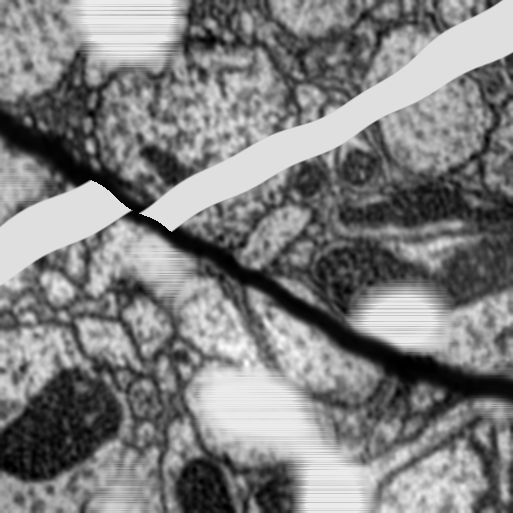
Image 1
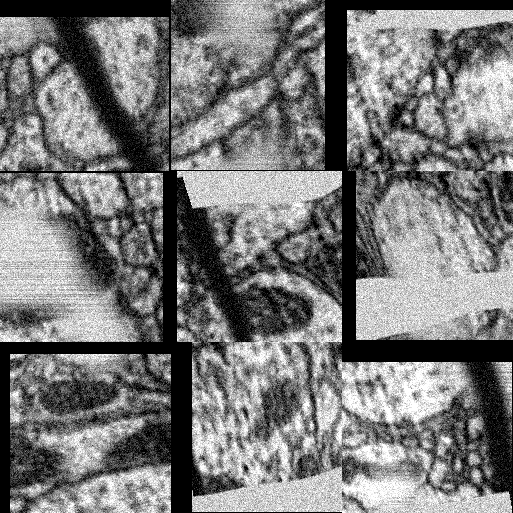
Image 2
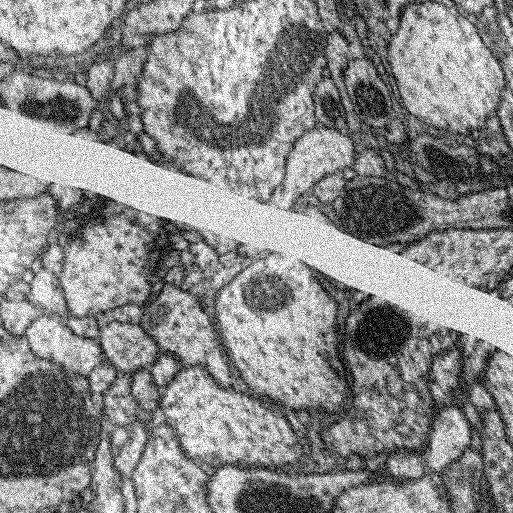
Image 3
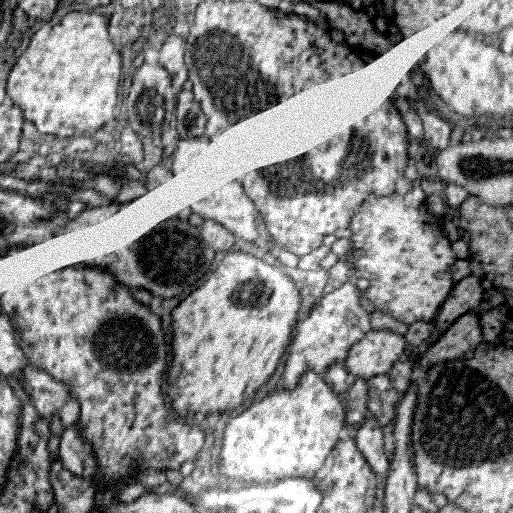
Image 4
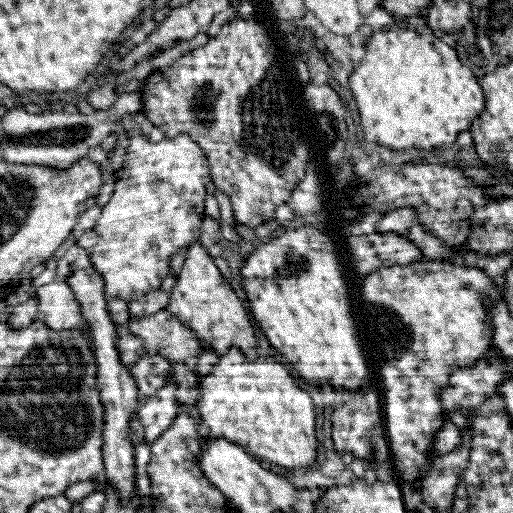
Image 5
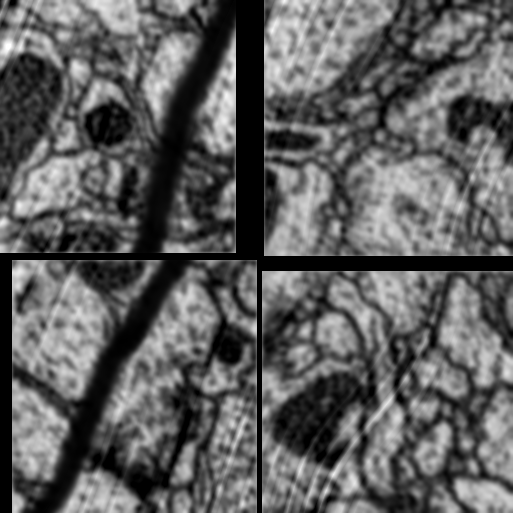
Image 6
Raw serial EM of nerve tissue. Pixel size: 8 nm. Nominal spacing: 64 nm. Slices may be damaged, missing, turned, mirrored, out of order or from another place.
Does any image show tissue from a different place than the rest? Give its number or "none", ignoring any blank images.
none

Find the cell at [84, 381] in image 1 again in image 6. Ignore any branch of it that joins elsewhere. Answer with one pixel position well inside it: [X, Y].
[285, 444]

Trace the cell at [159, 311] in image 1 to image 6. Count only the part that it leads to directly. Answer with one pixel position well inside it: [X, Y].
[434, 371]

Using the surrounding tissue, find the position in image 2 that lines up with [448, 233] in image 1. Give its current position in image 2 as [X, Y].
[102, 420]

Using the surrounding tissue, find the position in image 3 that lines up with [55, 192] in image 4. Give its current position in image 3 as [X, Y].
[475, 186]

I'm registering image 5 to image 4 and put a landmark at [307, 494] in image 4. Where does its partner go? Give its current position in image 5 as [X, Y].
[226, 468]

